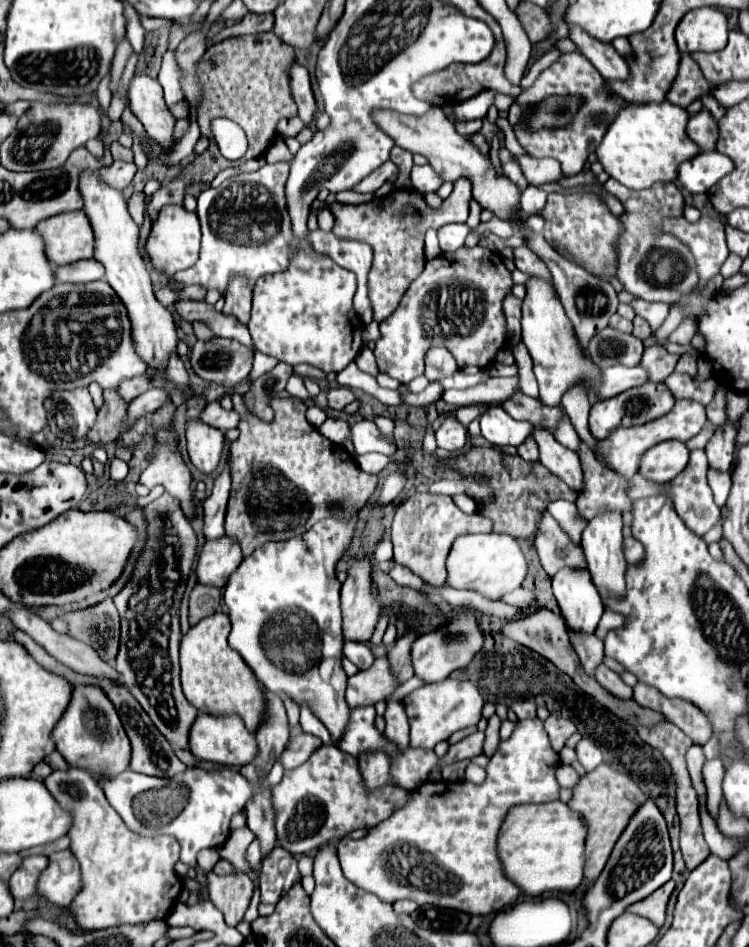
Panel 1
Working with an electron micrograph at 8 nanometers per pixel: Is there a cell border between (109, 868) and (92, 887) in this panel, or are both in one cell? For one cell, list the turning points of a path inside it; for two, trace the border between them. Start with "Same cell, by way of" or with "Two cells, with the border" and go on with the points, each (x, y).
Same cell, by way of (100, 880)

